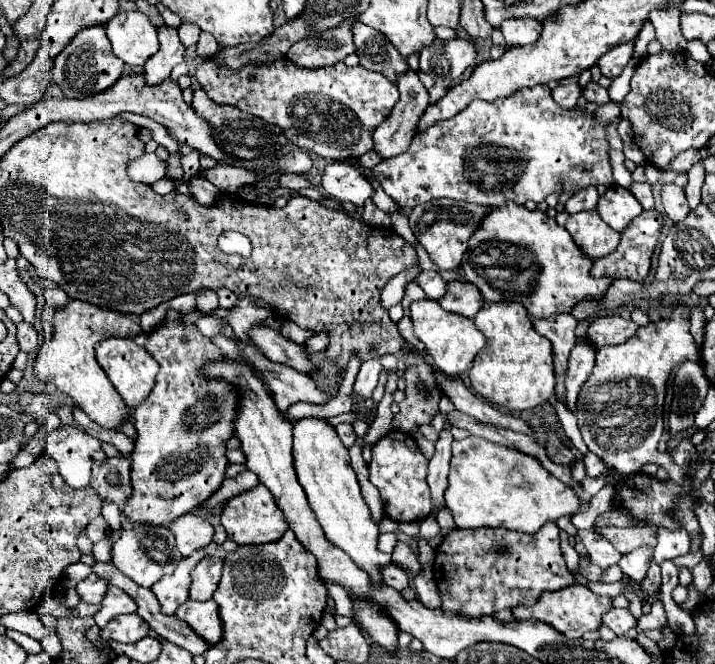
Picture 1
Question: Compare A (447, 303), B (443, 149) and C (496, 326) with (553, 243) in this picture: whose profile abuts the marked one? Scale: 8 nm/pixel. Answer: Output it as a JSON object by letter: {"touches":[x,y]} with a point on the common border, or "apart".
{"A":{"touches":[476,288]},"B":{"touches":[505,202]},"C":{"touches":[515,301]}}

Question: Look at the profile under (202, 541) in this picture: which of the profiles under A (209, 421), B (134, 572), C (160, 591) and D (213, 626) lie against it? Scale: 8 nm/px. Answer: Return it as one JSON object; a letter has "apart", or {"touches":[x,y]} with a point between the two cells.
{"A":{"touches":[181,516]},"B":{"touches":[175,542]},"C":{"touches":[194,551]},"D":"apart"}

